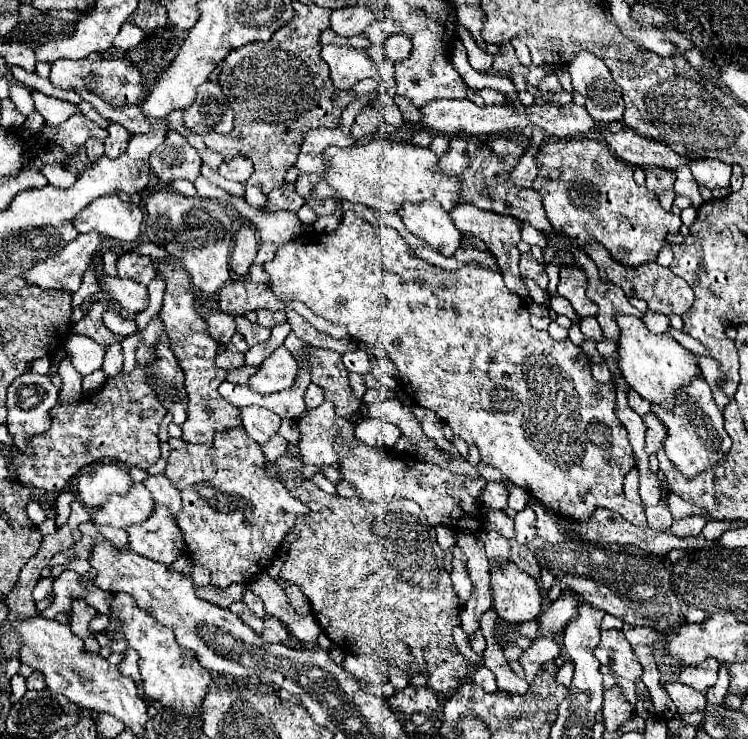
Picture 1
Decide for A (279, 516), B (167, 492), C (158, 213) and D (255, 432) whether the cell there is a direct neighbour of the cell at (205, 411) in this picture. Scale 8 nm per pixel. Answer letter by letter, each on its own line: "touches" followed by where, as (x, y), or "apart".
A: touches (214, 438)
B: apart
C: touches (186, 271)
D: touches (239, 417)

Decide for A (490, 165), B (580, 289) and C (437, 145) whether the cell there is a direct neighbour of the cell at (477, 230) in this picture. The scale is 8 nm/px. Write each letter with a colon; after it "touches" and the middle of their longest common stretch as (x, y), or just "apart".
A: touches (491, 211)
B: apart
C: apart

